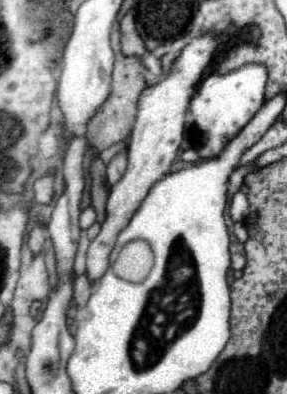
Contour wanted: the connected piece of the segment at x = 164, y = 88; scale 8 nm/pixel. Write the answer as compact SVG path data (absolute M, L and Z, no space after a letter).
M201 33L195 37L179 55L175 61L175 67L167 73L167 77L157 83L147 87L141 97L139 97L139 113L135 119L135 127L131 133L129 141L129 165L123 177L111 187L109 199L107 199L107 217L101 225L99 235L91 241L89 251L87 251L87 277L89 281L101 279L101 275L109 267L109 253L115 245L115 239L119 231L129 223L133 213L137 211L139 203L145 199L149 187L159 181L175 161L177 149L183 141L183 125L187 117L187 107L189 99L195 91L197 81L201 79L205 67L211 63L213 53L217 51L219 43L227 41L227 35L217 35L217 33Z

